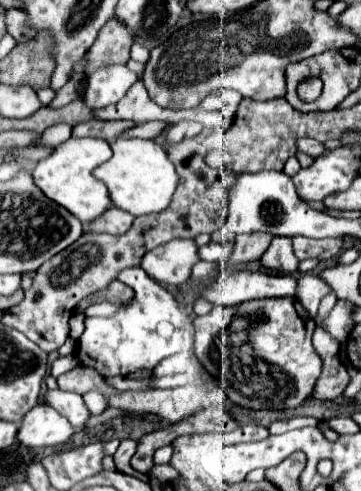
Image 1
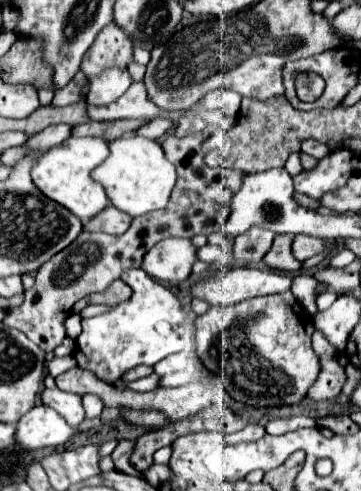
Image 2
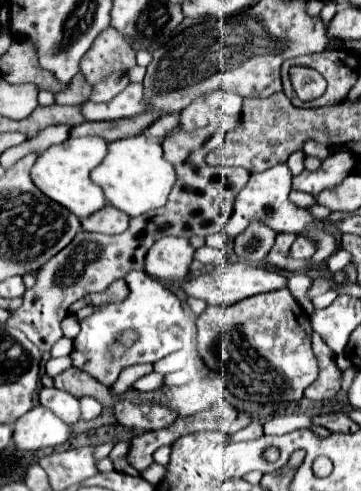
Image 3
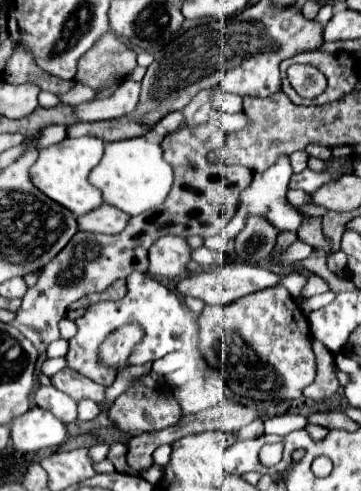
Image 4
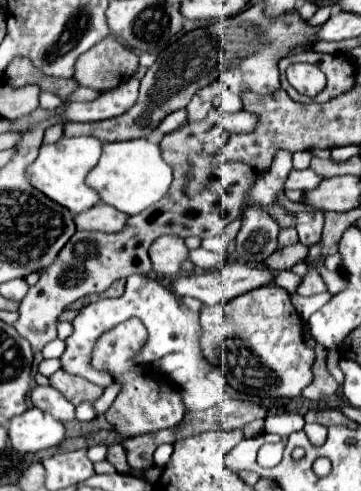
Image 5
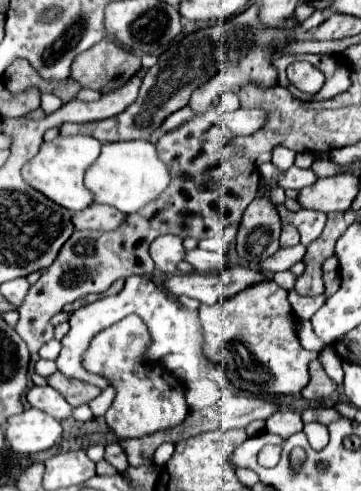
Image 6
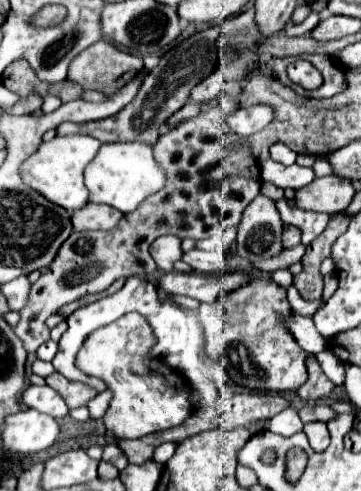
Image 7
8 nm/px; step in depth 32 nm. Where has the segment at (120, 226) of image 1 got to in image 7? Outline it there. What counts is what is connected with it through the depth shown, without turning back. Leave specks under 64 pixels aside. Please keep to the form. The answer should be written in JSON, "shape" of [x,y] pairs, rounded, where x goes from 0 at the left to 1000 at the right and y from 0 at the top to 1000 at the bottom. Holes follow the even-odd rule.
{"shape":[[[244,411],[233,424],[199,436],[199,460],[205,468],[310,468],[332,440],[338,436],[310,420]]]}

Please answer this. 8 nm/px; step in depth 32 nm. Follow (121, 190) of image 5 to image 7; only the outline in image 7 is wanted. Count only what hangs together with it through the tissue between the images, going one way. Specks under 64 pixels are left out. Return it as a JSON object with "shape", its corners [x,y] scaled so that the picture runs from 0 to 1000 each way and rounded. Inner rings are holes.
{"shape":[[[388,289],[283,293],[255,334],[244,334],[233,363],[238,383],[249,391],[249,411],[299,415],[310,424],[327,424],[338,436],[371,432],[399,403],[438,391],[460,371],[454,350],[443,346],[421,318],[421,297]]]}

